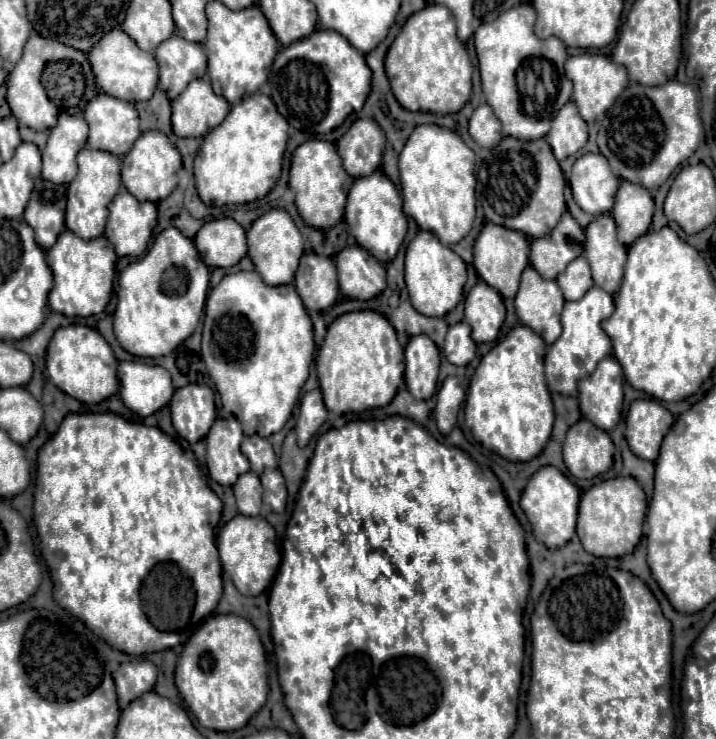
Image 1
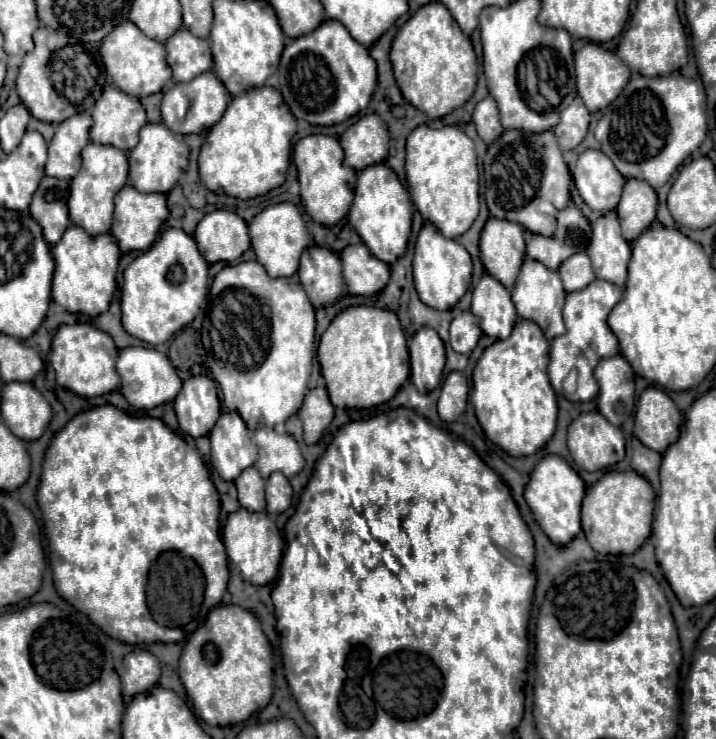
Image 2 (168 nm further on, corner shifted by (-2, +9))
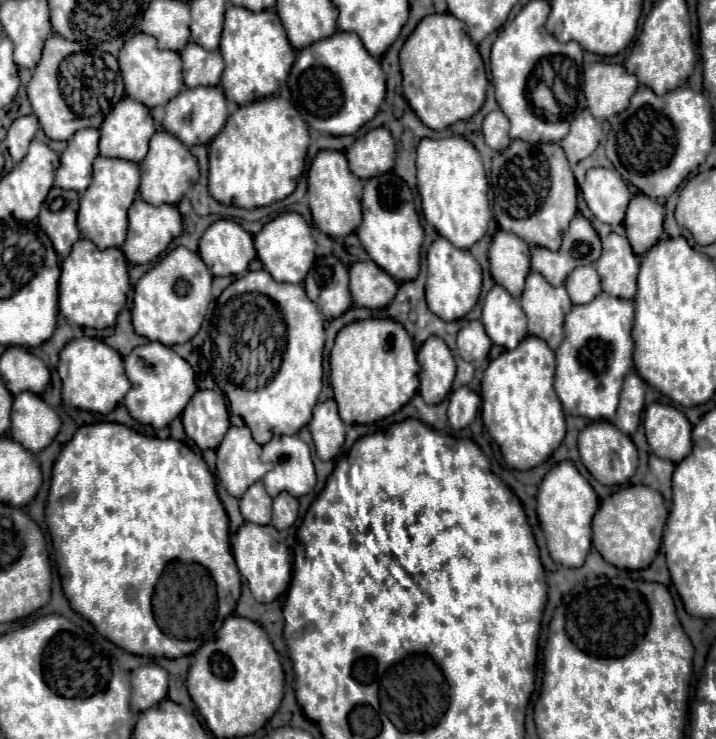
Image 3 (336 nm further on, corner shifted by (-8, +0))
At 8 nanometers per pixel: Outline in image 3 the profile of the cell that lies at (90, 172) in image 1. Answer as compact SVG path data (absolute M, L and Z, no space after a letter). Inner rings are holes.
M98 155L94 159L94 177L90 187L80 197L78 209L78 229L82 237L92 239L96 247L122 247L128 219L126 211L136 199L140 185L140 169L136 163L124 159L108 159Z

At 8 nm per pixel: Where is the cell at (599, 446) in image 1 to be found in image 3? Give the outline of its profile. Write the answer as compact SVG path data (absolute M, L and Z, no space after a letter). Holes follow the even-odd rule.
M592 423L586 429L582 429L578 435L578 451L586 469L602 485L622 485L634 475L638 467L636 447L610 423Z

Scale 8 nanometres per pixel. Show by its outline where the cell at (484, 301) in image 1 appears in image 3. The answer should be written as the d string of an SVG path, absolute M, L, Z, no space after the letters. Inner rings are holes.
M494 285L486 295L480 321L492 343L506 349L514 349L528 335L526 315L520 303L500 285Z

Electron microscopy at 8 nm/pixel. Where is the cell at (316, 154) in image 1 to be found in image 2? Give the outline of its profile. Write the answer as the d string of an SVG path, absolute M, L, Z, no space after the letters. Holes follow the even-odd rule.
M306 136L302 140L298 140L298 144L294 146L294 164L298 168L298 180L300 180L300 196L304 202L304 208L308 212L308 216L322 224L322 226L336 226L350 210L350 202L354 200L354 182L356 182L356 172L352 168L346 168L342 164L342 148L338 144L336 138L332 136Z

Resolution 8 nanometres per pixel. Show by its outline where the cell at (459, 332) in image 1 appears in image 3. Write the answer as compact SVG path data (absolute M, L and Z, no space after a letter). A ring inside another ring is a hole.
M470 321L466 327L458 333L458 355L464 361L484 361L488 357L488 351L492 347L492 341L488 339L484 325L480 321Z

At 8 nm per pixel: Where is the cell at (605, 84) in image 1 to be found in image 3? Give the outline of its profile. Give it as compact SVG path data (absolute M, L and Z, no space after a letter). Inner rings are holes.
M590 63L584 69L586 105L596 119L608 119L624 111L636 87L636 75L628 73L624 65Z

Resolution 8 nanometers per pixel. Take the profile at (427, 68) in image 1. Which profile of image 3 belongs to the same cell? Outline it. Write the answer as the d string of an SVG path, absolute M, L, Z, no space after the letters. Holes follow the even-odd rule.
M450 13L428 15L416 25L416 29L406 39L406 43L400 51L400 69L402 69L402 77L404 77L404 97L408 99L410 107L416 111L416 115L422 119L422 123L430 129L440 131L460 119L470 119L482 107L482 103L486 99L488 77L486 77L484 61L482 61L476 45L468 39L464 23L460 23Z

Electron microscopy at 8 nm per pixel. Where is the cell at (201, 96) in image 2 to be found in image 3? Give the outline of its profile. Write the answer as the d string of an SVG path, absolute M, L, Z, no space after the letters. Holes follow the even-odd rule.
M196 87L196 89L184 89L166 105L166 117L162 125L168 133L176 135L186 147L192 147L192 145L210 143L220 133L226 119L228 119L228 107L226 107L222 89L220 87Z

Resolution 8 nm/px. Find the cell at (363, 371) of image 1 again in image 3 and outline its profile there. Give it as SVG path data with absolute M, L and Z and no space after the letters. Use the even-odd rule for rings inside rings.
M364 319L364 321L352 321L350 325L342 327L330 351L330 385L334 391L334 399L338 403L340 419L344 423L370 425L384 417L390 417L418 393L418 371L420 365L416 361L414 341L398 321Z

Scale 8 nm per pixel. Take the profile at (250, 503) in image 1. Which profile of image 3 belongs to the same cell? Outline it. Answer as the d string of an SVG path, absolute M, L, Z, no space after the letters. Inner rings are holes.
M262 481L248 487L248 491L240 497L240 511L242 511L242 517L250 523L260 523L260 525L270 523L272 499L266 493Z

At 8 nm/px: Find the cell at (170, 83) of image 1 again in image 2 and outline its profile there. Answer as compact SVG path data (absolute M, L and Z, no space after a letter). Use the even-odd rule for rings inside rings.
M180 28L172 38L166 40L168 64L174 72L174 82L190 82L194 76L212 68L210 42Z

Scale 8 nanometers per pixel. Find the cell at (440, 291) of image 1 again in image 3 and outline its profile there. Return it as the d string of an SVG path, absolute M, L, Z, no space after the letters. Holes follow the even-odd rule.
M438 237L426 255L428 279L426 279L426 303L434 315L444 321L462 319L478 301L482 287L482 269L470 251L452 247L444 237Z

